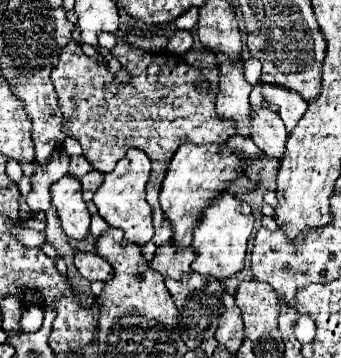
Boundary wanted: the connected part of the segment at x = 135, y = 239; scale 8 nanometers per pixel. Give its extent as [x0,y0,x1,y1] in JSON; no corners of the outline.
[93,148,153,246]

